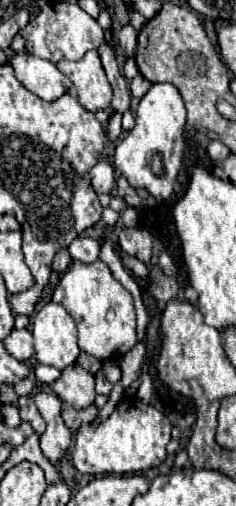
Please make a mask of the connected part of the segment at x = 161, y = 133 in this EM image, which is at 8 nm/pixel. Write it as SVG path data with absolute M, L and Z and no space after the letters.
M170 83L152 85L140 99L136 111L136 127L116 145L114 167L128 179L134 189L146 189L158 203L172 199L176 177L184 161L184 125L186 109L176 87Z

